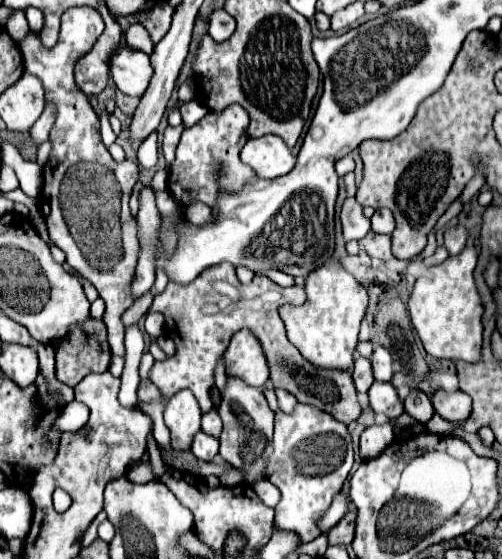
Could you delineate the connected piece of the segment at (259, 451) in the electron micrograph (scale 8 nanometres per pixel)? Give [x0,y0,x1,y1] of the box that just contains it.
[218,379,274,485]

